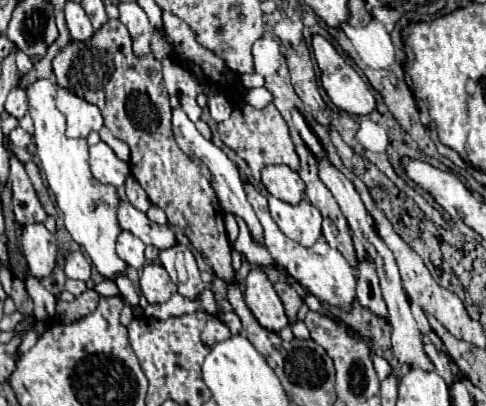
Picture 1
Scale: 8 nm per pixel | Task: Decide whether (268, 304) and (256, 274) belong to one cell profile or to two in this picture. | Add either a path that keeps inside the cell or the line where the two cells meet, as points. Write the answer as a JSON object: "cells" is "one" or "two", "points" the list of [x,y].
{"cells":"one","points":[[259,289]]}

